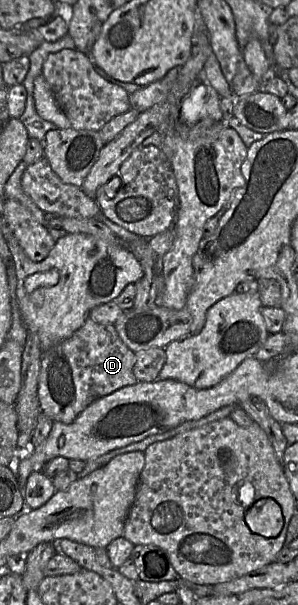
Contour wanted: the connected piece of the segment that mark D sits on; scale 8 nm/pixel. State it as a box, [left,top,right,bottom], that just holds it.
[37,317,139,423]

